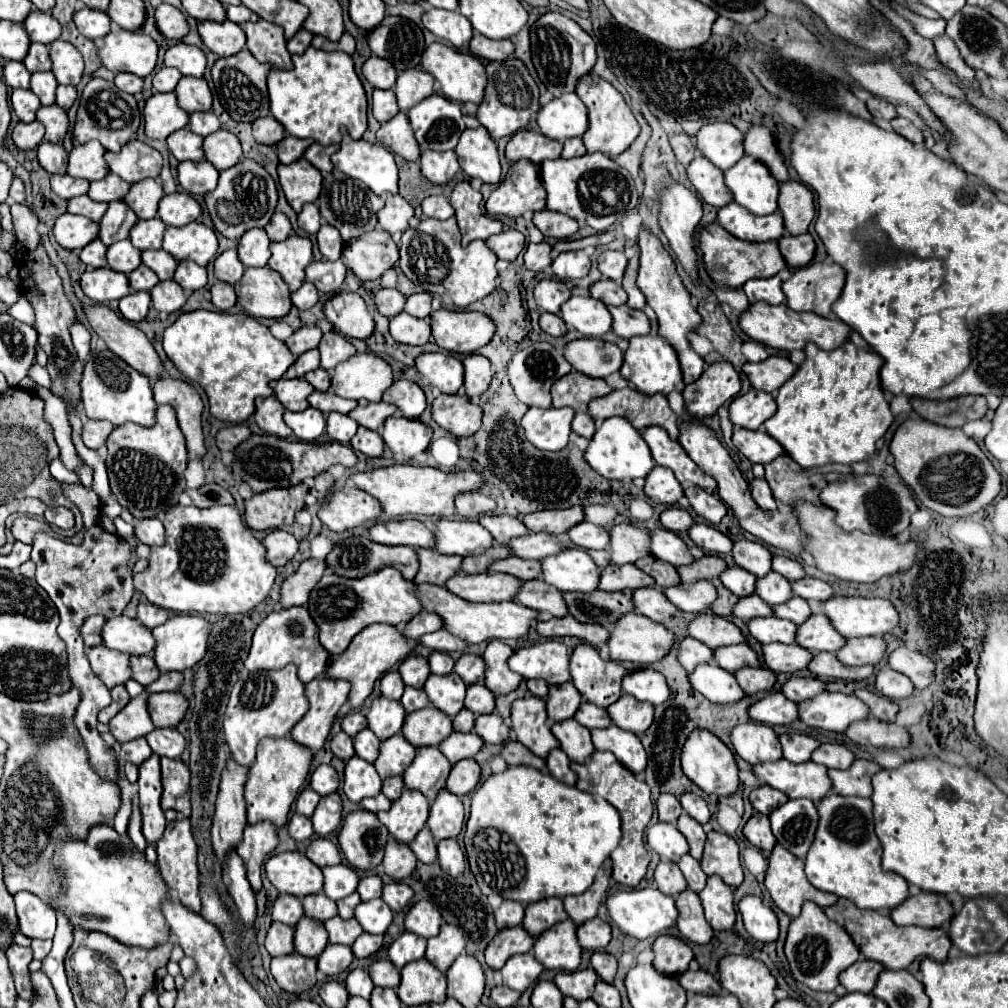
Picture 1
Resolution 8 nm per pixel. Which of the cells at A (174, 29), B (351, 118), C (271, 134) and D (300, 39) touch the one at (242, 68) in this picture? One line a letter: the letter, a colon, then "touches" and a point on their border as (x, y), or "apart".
A: apart
B: touches (267, 90)
C: touches (260, 117)
D: apart

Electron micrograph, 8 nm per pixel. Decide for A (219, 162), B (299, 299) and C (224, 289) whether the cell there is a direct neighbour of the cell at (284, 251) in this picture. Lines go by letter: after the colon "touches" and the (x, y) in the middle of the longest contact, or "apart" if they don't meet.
A: apart
B: touches (299, 287)
C: apart

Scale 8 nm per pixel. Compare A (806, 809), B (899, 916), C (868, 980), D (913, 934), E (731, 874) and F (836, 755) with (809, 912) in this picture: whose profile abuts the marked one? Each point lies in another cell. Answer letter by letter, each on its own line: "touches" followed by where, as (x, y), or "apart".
A: apart
B: apart
C: touches (846, 968)
D: touches (845, 930)
E: apart
F: apart

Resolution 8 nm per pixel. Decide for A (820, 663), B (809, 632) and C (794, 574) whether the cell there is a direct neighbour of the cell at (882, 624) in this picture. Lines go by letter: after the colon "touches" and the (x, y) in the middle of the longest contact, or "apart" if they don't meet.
A: apart
B: touches (834, 626)
C: apart

